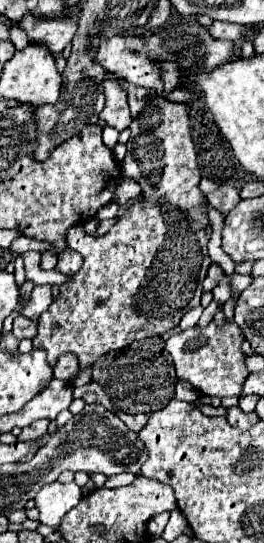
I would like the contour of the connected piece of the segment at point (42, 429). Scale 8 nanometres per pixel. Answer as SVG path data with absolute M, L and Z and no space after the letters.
M37 420L35 424L23 428L19 434L19 440L21 442L33 442L33 440L41 438L47 432L47 424L49 424L49 420Z

